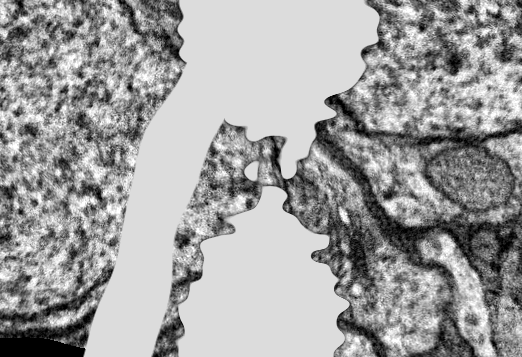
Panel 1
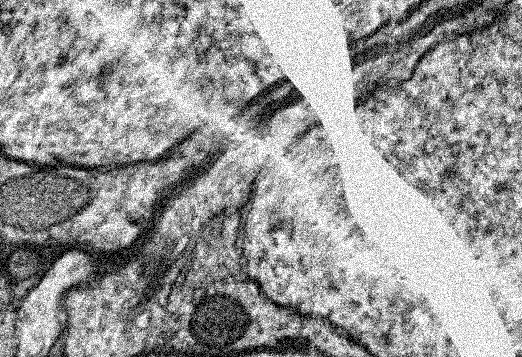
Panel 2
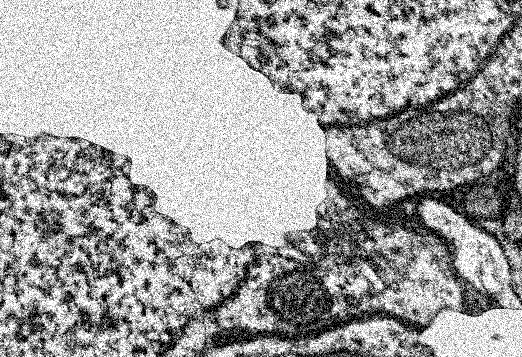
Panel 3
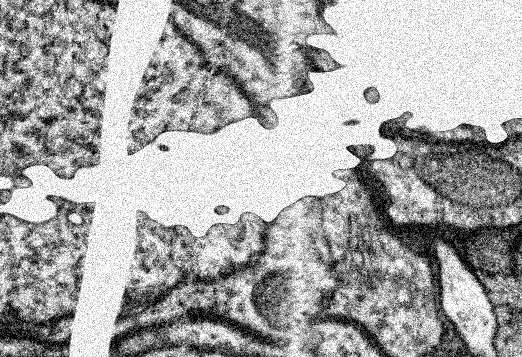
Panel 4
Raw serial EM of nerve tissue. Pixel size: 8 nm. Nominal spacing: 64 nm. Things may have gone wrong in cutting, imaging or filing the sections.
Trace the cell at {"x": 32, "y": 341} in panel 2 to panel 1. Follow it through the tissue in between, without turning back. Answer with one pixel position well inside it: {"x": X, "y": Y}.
{"x": 441, "y": 250}

